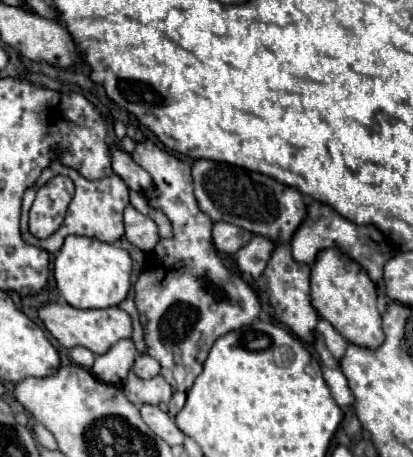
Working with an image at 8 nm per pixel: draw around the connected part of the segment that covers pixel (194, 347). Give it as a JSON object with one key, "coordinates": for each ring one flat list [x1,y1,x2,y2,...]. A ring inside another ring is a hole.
{"coordinates":[[152,142,136,144,132,158,142,166,156,182,156,190,150,196,150,206,162,210,172,222,174,238,160,240,152,250,156,256,156,270,142,272,136,282,136,308,144,326,146,352,154,356,162,366,162,376,176,390,174,368,186,364,184,358,194,362,194,368,186,368,186,382,198,374,198,364,206,358,216,338,250,326,260,314,260,302,254,290,238,276,232,266,224,266,212,244,212,220,198,208,192,192,190,166,172,154,166,154]]}

